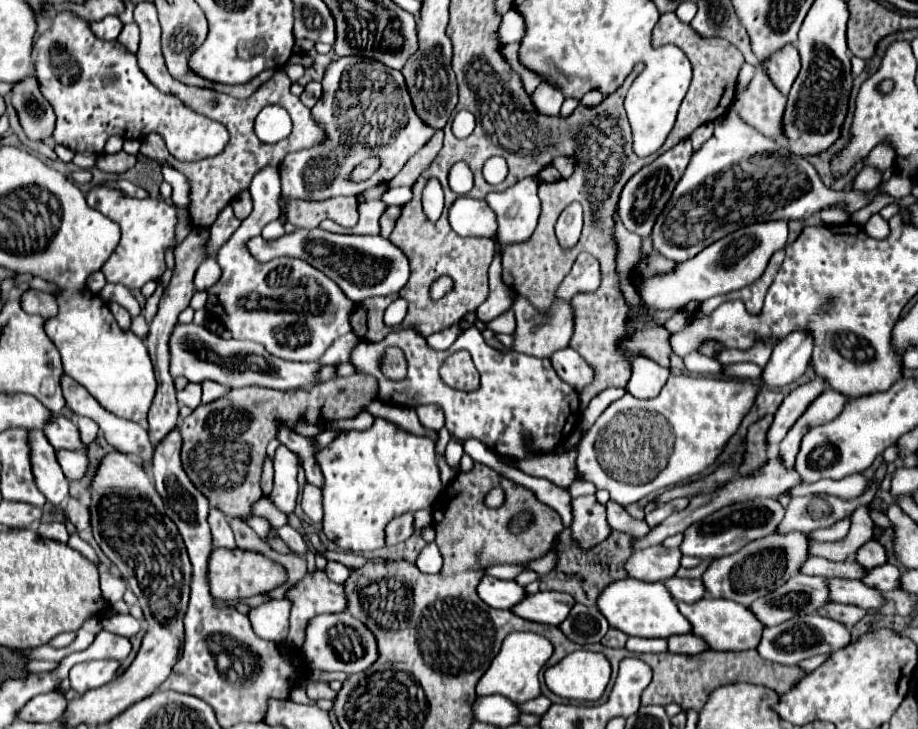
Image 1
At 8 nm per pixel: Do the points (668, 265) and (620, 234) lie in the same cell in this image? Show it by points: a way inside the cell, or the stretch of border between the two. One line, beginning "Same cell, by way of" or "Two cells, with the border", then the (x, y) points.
Two cells, with the border (639, 293), (637, 293), (636, 289), (632, 286), (630, 274), (632, 273), (632, 268), (634, 267), (634, 264), (638, 263), (640, 257), (641, 239)

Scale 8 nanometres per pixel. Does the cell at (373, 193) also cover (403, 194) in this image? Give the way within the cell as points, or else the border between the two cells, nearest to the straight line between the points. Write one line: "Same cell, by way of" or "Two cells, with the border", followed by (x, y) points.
Two cells, with the border (381, 200), (382, 196), (386, 192), (388, 192), (388, 190), (391, 187)

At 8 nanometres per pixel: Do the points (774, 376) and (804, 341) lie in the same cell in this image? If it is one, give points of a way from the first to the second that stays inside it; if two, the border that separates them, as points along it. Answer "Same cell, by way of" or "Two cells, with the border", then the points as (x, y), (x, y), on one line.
Same cell, by way of (782, 372)

